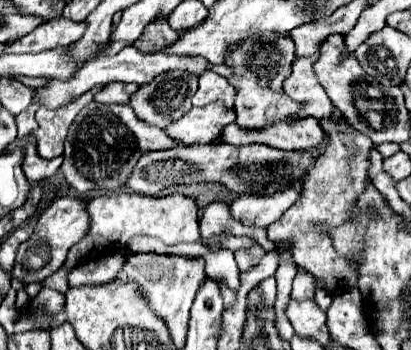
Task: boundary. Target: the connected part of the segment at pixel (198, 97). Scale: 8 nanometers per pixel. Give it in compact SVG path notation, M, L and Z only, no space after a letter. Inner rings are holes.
M205 71L199 77L199 89L193 95L193 105L203 107L211 101L223 101L229 109L233 109L233 101L235 101L235 87L221 75L213 73L213 71Z

